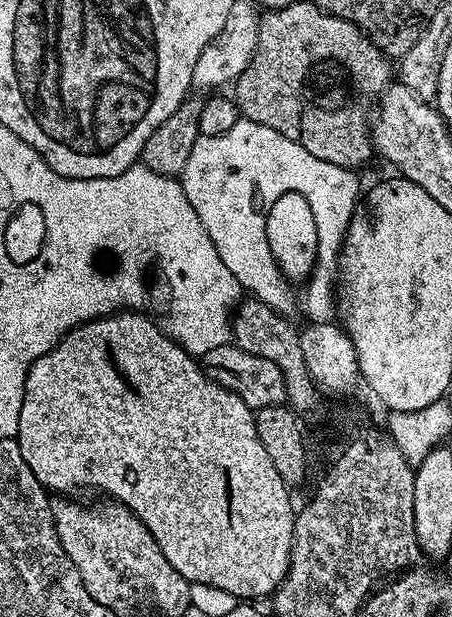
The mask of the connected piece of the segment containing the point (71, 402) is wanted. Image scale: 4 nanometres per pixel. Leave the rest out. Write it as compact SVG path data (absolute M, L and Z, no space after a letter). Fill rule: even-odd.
M120 311L110 313L107 317L99 317L96 321L87 321L83 325L78 325L75 329L70 329L49 352L41 355L41 359L34 361L25 383L25 395L21 403L17 440L21 447L21 455L25 458L25 463L29 463L29 471L33 471L33 475L37 475L37 479L43 484L44 489L52 494L59 493L55 495L71 495L74 494L71 493L74 489L96 489L99 495L106 495L110 500L129 507L129 511L133 511L133 515L137 515L137 519L141 519L141 523L145 523L145 527L149 527L153 539L157 539L157 547L161 547L161 555L165 555L165 559L169 559L170 565L173 566L173 571L177 571L177 575L181 575L186 581L190 581L191 584L205 583L209 587L221 587L221 591L229 591L229 595L233 595L236 599L255 599L251 597L270 598L275 590L279 588L279 584L285 579L285 575L291 566L291 544L293 543L297 509L296 506L291 506L292 490L281 479L281 475L277 475L277 467L273 467L273 459L269 459L269 454L265 451L265 443L261 443L261 439L257 435L257 423L255 422L253 410L241 398L233 395L233 391L213 383L213 379L206 377L203 373L202 364L192 354L183 350L178 343L172 341L170 337L166 337L158 324L152 321L146 313Z

